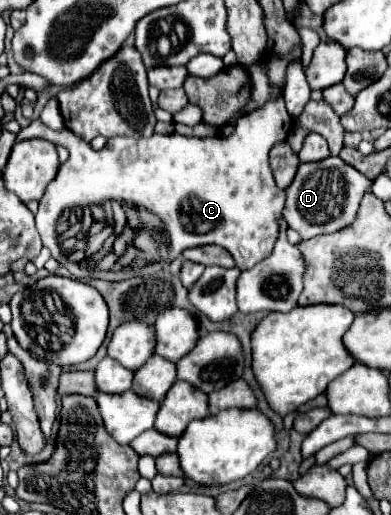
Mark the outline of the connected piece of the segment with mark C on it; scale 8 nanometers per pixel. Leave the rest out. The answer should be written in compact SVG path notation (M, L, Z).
M273 99L261 109L243 115L231 137L217 135L197 139L179 133L155 133L145 139L113 137L101 151L95 151L89 143L69 133L69 129L53 131L41 119L33 119L29 127L19 131L17 141L37 137L59 143L69 151L69 159L59 167L57 177L49 183L39 201L37 229L43 245L51 249L51 255L67 267L73 277L79 279L79 265L65 257L59 247L59 217L63 217L67 209L121 199L155 213L163 221L169 239L167 263L185 249L215 243L233 255L241 271L251 269L269 257L279 237L275 217L281 215L285 191L275 185L267 155L275 143L287 139L291 127L293 119L285 109L283 99Z

